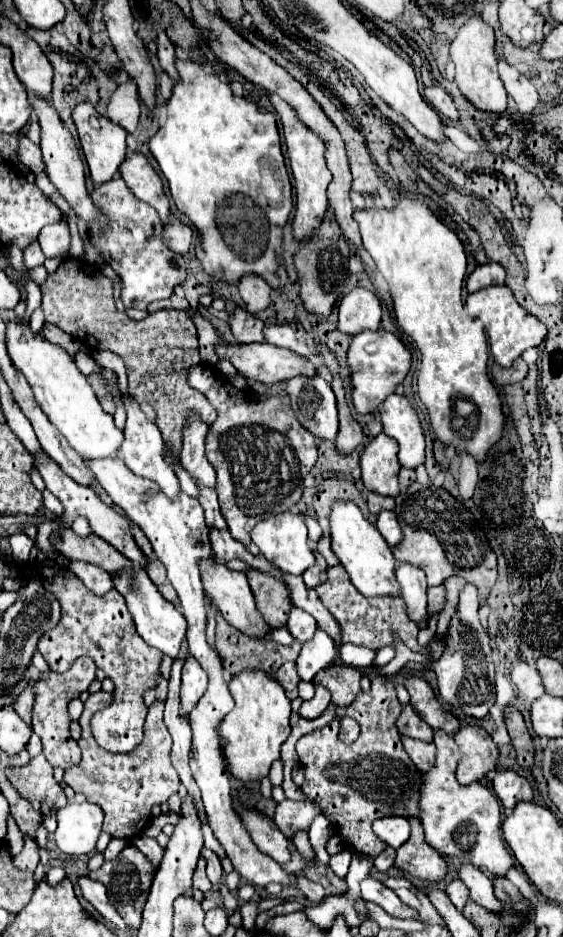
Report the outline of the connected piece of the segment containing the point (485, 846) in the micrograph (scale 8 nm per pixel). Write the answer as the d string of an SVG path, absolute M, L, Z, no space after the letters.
M435 730L433 742L437 744L437 758L431 770L423 774L419 786L419 818L425 830L425 842L453 862L483 868L491 878L505 876L515 866L515 860L501 834L501 804L495 792L491 786L461 786L457 782L455 770L461 760L461 752L453 736L445 730Z

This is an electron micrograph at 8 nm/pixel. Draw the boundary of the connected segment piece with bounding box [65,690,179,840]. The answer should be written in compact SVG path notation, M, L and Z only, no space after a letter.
M97 692L91 694L85 702L85 710L79 718L79 724L83 728L83 736L79 740L79 748L83 752L83 760L79 766L65 770L65 782L75 790L85 794L87 802L95 802L105 812L103 830L111 834L111 838L123 838L131 840L143 834L143 830L149 826L151 808L153 804L163 804L171 794L179 788L179 776L177 770L171 764L171 734L167 732L167 726L163 724L163 702L155 700L153 706L147 712L145 718L145 736L141 746L127 754L111 754L95 742L91 734L91 716L97 710L103 710L111 704L113 694L109 692Z

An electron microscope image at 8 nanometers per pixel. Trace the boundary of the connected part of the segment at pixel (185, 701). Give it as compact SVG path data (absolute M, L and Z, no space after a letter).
M187 656L183 664L183 682L181 682L181 716L191 714L191 710L197 706L205 690L207 690L207 674L193 656Z

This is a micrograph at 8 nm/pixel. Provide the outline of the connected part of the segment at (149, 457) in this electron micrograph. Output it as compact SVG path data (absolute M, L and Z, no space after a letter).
M123 398L123 404L127 410L127 424L125 424L125 440L119 448L119 456L123 458L123 462L127 464L127 468L131 472L157 482L159 488L167 496L175 496L181 488L179 488L179 480L177 480L173 468L163 460L163 438L161 438L159 428L145 418L145 414L139 410L139 404L135 400Z

